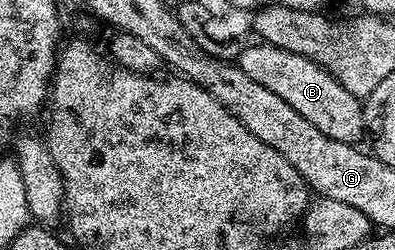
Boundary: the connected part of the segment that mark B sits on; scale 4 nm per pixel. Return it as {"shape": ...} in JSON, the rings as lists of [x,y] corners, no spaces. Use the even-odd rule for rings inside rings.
{"shape":[[[253,42],[246,49],[239,51],[236,63],[252,82],[260,82],[272,90],[279,98],[284,98],[296,114],[301,114],[316,130],[328,134],[328,138],[336,138],[336,142],[357,145],[358,139],[364,136],[365,114],[363,101],[359,97],[348,94],[336,78],[326,68],[322,68],[316,62],[312,62],[307,56],[301,56],[295,52],[289,52],[287,48],[272,46],[265,42]]]}

